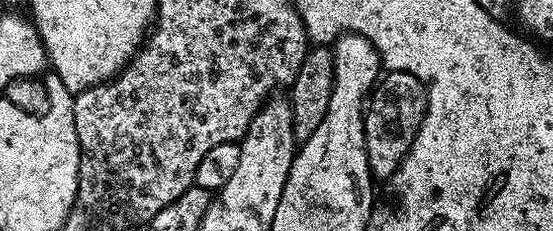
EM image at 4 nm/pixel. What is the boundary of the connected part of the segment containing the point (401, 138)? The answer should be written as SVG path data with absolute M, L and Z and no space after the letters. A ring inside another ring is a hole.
M388 70L377 81L364 111L364 147L373 179L391 179L410 152L428 111L428 89L405 70Z

